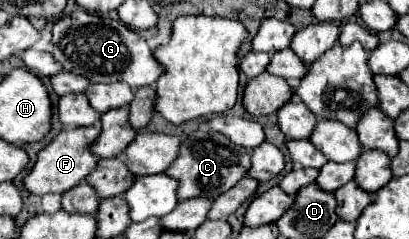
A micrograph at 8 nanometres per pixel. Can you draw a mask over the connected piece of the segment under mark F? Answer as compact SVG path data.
M99 125L59 131L59 135L45 149L39 151L33 171L29 175L25 175L25 179L23 179L25 189L33 195L47 195L47 193L65 193L67 189L79 185L79 181L83 181L89 175L89 171L93 171L93 167L95 167L97 159L89 153L87 145L99 133L101 133Z

